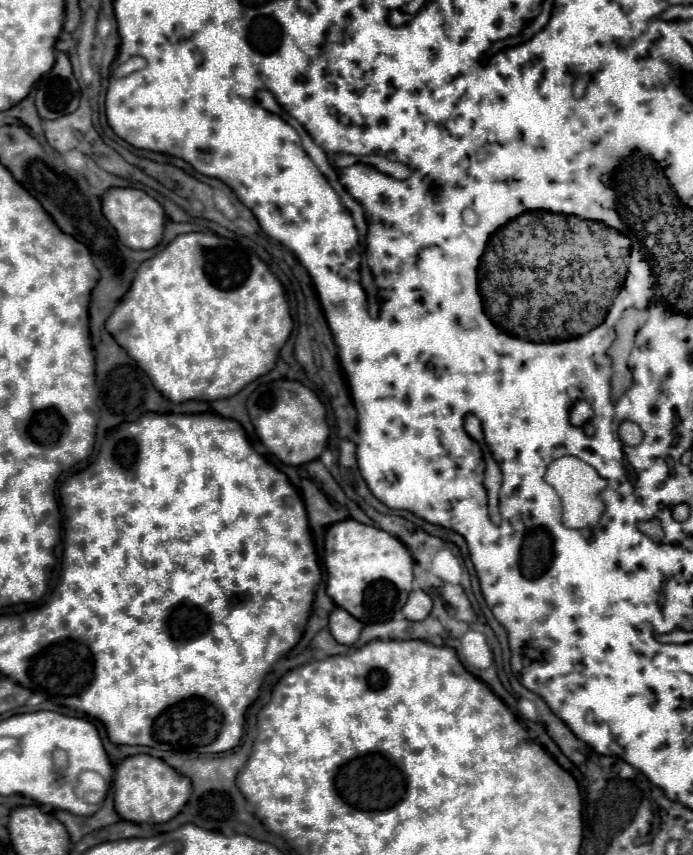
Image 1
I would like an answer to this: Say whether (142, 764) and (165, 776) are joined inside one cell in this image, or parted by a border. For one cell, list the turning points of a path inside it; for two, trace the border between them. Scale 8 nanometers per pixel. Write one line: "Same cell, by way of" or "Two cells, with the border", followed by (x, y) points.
Same cell, by way of (156, 765)

